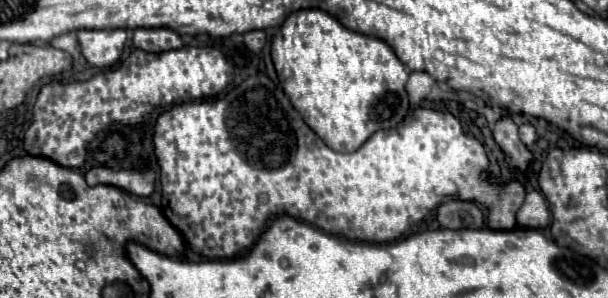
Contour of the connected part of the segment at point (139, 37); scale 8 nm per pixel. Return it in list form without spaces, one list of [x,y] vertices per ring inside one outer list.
[[[138,28],[134,30],[134,46],[146,52],[164,52],[178,50],[184,46],[184,42],[170,28]]]

